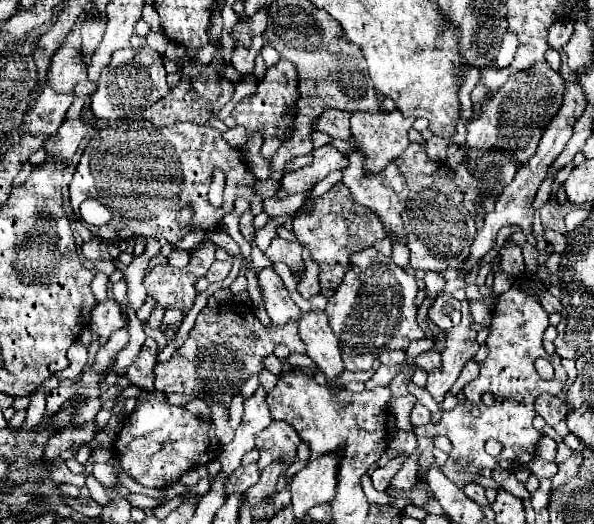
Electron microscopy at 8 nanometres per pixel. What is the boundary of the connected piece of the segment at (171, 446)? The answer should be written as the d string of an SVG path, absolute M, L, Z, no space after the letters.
M143 393L133 413L123 421L113 451L129 477L135 477L145 487L171 487L185 471L199 465L207 465L217 459L221 445L215 437L215 425L211 419L197 417L183 407L167 403L163 393Z

